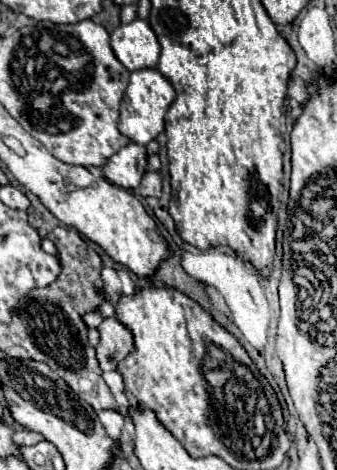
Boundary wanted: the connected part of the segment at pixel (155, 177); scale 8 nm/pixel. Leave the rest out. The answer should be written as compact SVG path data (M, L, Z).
M147 172L139 184L139 194L141 196L161 196L161 186L163 186L163 176L161 172Z

